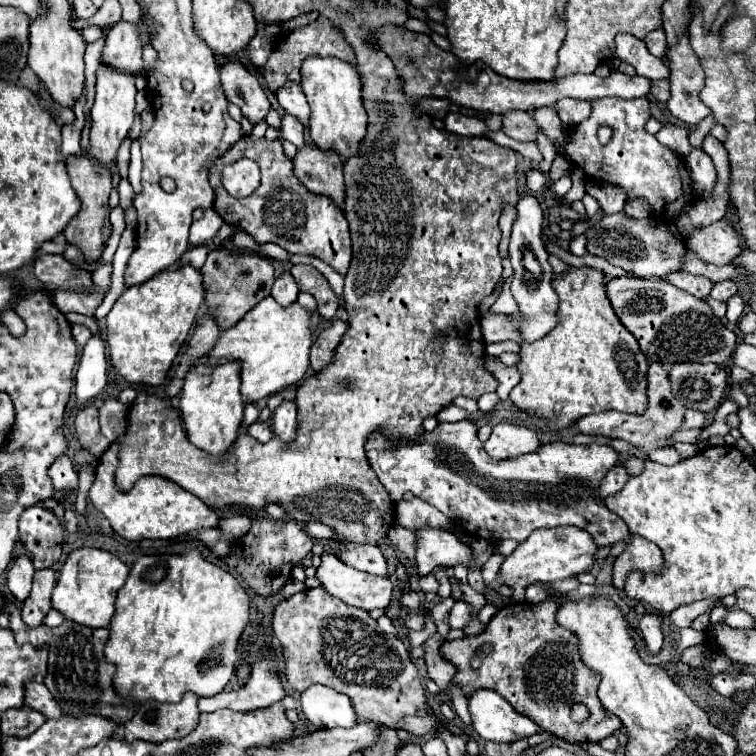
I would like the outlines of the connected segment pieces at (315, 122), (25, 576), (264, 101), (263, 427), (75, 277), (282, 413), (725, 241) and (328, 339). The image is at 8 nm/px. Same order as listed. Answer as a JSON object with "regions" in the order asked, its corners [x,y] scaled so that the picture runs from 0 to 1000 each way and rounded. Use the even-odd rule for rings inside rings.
{"regions":[[[[407,77],[399,85],[399,122],[410,138],[410,180],[429,201],[444,201],[455,212],[474,206],[476,188],[484,183],[484,146],[479,138],[476,98],[447,77]]],[[[26,735],[16,743],[11,754],[11,780],[24,796],[32,796],[40,786],[42,778],[42,762],[45,762],[45,749],[37,735]]],[[[302,82],[291,90],[291,101],[299,130],[320,146],[323,156],[328,156],[333,164],[352,159],[357,135],[341,103],[331,93],[325,93],[317,82]]],[[[336,558],[331,566],[328,566],[328,574],[344,585],[354,585],[360,582],[360,569],[354,566],[352,558]]],[[[53,336],[45,344],[45,365],[63,381],[122,384],[124,376],[114,357],[98,354],[82,336]]],[[[373,532],[365,542],[362,542],[362,577],[370,579],[373,585],[384,587],[392,582],[392,534],[389,532]]],[[[963,288],[939,296],[931,304],[918,307],[907,315],[907,325],[918,331],[931,347],[939,349],[968,349],[981,331],[981,317]]],[[[444,423],[421,442],[421,447],[415,450],[413,463],[410,463],[410,484],[415,492],[423,492],[442,479],[442,466],[447,460],[455,439],[458,439],[458,429]]]]}

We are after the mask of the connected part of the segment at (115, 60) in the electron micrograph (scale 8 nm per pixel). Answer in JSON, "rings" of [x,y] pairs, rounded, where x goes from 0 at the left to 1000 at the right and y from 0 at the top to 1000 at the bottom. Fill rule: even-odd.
{"rings":[[[188,24],[185,40],[180,40],[169,29],[156,29],[146,37],[138,66],[132,74],[132,85],[146,87],[161,98],[188,98],[188,58],[198,56],[196,50],[196,29]]]}

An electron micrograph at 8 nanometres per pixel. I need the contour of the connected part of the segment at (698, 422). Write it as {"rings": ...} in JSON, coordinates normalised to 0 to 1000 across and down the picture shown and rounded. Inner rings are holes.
{"rings":[[[907,542],[907,550],[905,550],[905,569],[910,566],[931,566],[934,563],[934,550],[923,542]]]}

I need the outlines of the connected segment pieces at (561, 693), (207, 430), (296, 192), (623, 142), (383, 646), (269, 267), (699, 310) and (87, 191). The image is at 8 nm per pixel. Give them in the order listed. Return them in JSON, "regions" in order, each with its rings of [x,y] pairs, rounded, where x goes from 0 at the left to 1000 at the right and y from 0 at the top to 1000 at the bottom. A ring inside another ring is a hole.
{"regions":[[[[725,791],[714,799],[675,796],[656,810],[638,839],[587,849],[582,854],[585,870],[606,884],[606,892],[598,897],[590,918],[598,921],[598,910],[608,910],[611,918],[622,923],[630,913],[653,913],[672,926],[683,942],[704,950],[717,966],[762,984],[794,981],[796,976],[812,971],[823,960],[820,950],[812,944],[804,947],[788,923],[788,889],[778,886],[767,873],[759,836],[741,831],[735,823],[738,804],[741,791]],[[640,852],[651,854],[651,862],[640,868],[635,884],[624,886],[624,865],[630,865]],[[759,929],[770,929],[780,937],[780,950],[775,955],[759,955],[754,950],[754,937]]],[[[267,474],[267,479],[257,484],[257,489],[251,489],[251,495],[246,497],[238,524],[238,545],[246,577],[251,585],[257,585],[259,593],[280,603],[296,601],[310,587],[323,548],[323,532],[315,505],[315,479],[272,484],[272,474]]],[[[320,183],[310,196],[304,196],[280,222],[278,228],[278,243],[286,254],[283,278],[294,286],[294,291],[310,302],[320,302],[328,307],[341,323],[368,323],[381,336],[405,336],[418,339],[437,349],[447,362],[458,362],[463,344],[466,344],[466,328],[463,328],[463,304],[460,294],[447,272],[437,267],[437,262],[426,262],[418,257],[407,257],[402,246],[389,235],[386,228],[386,212],[376,204],[370,188],[331,188]],[[317,209],[331,209],[344,220],[347,241],[344,246],[325,262],[307,262],[294,241],[291,241],[291,225],[299,217],[307,217]]],[[[815,127],[791,130],[783,135],[783,151],[759,172],[751,172],[751,193],[746,206],[762,217],[778,235],[799,238],[804,243],[817,243],[828,251],[831,262],[852,262],[862,272],[862,286],[876,294],[889,294],[907,270],[913,270],[913,228],[899,214],[897,204],[886,196],[876,193],[865,177],[854,175],[854,161],[860,156],[860,146],[854,143],[854,130],[823,132]],[[807,167],[812,180],[804,190],[791,188],[791,169]]],[[[426,775],[405,778],[368,799],[360,833],[373,854],[381,905],[389,913],[402,915],[413,905],[437,907],[463,921],[474,952],[537,966],[550,976],[579,971],[579,963],[587,963],[566,931],[537,852],[519,839],[508,839],[484,807],[458,802]]],[[[283,328],[275,336],[275,344],[265,360],[272,378],[270,402],[294,437],[307,434],[328,410],[333,410],[341,399],[357,392],[357,381],[362,376],[362,347],[331,331]],[[312,336],[317,336],[320,341],[312,341]]],[[[810,368],[802,376],[802,392],[823,431],[844,450],[857,479],[889,484],[894,479],[944,479],[960,481],[974,458],[974,442],[955,431],[942,407],[881,370]]],[[[90,206],[87,220],[90,220],[90,233],[93,233],[95,249],[101,251],[108,272],[106,272],[106,280],[101,283],[101,288],[95,288],[90,294],[90,299],[85,302],[85,312],[87,312],[90,323],[101,325],[111,336],[114,347],[127,347],[140,325],[140,286],[146,280],[143,262],[148,254],[148,235],[146,235],[146,230],[140,230],[140,225],[130,225],[130,220],[124,220],[124,214],[119,214],[119,209],[114,209],[114,206],[106,206],[106,209]]]]}

